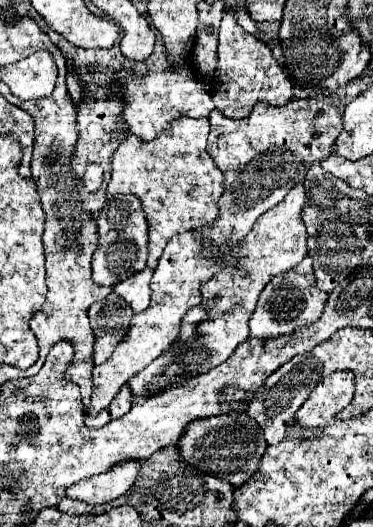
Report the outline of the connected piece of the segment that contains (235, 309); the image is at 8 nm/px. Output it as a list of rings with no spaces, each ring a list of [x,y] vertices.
[[[296,184],[278,206],[270,208],[266,214],[258,218],[250,234],[244,238],[240,252],[242,256],[248,258],[248,274],[246,276],[218,274],[202,286],[202,298],[204,298],[202,302],[206,302],[206,308],[210,308],[210,318],[198,324],[198,336],[202,336],[200,342],[210,352],[208,358],[210,362],[206,362],[206,366],[202,366],[202,370],[198,372],[208,372],[210,368],[222,364],[234,352],[234,348],[250,336],[248,320],[256,308],[258,296],[264,290],[264,286],[276,274],[282,274],[298,266],[298,262],[302,262],[302,258],[308,254],[306,228],[304,222],[300,220],[302,206],[304,206],[304,186]]]

